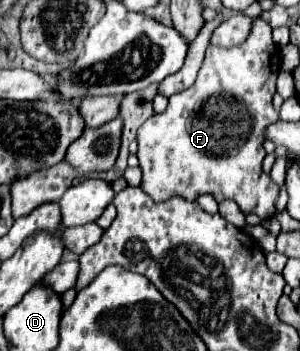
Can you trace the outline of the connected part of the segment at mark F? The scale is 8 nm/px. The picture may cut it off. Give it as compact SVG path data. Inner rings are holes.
M260 17L254 21L248 39L240 47L222 49L210 45L194 85L176 95L170 95L166 111L148 119L148 123L144 123L138 131L138 159L144 173L144 191L154 201L164 201L174 193L194 201L198 195L210 193L216 197L216 201L234 199L242 213L256 213L260 219L272 217L276 213L278 187L272 183L270 175L262 173L262 159L266 155L262 147L262 131L268 123L278 119L278 113L272 107L278 71L280 59L276 59L272 27Z

